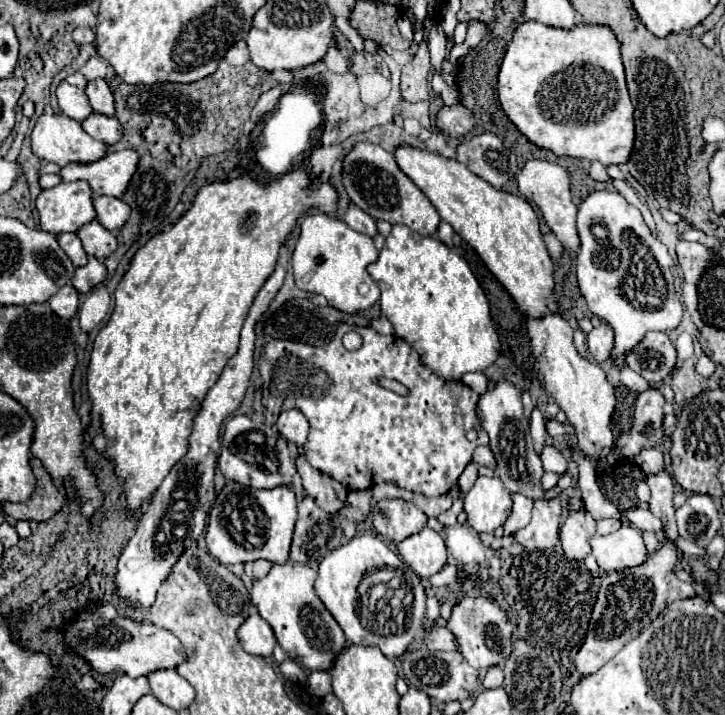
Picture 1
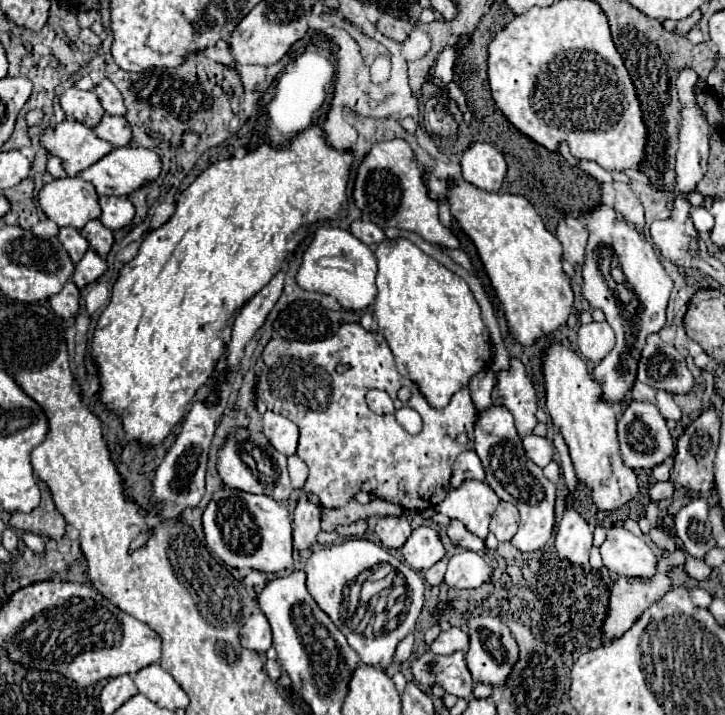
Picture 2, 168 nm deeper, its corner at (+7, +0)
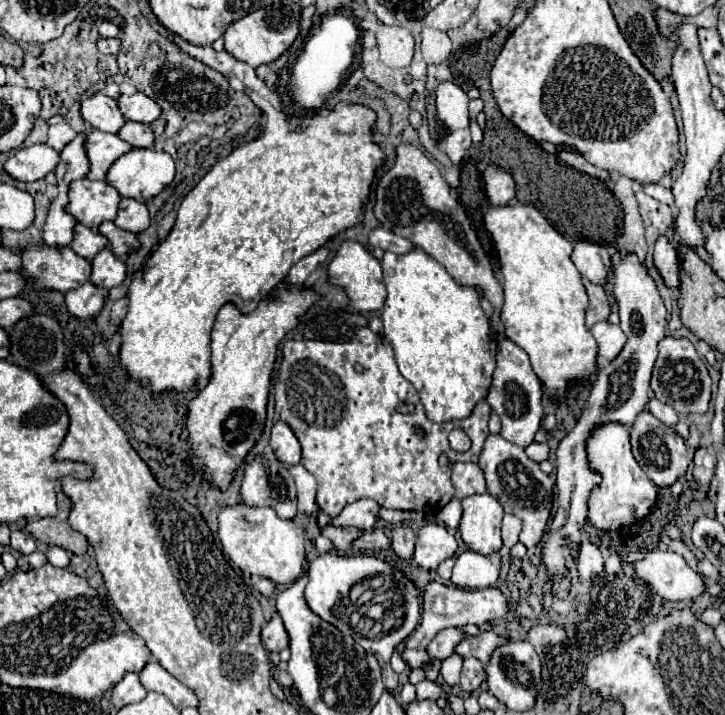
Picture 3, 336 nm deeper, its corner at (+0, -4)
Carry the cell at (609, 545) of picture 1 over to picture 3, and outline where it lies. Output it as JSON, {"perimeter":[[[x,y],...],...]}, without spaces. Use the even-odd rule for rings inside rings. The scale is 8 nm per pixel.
{"perimeter":[[[632,551],[626,557],[626,563],[634,567],[640,579],[644,579],[662,599],[668,601],[686,601],[686,599],[696,599],[706,591],[706,583],[702,575],[688,567],[688,563],[682,559],[682,555],[672,553],[672,551]]]}

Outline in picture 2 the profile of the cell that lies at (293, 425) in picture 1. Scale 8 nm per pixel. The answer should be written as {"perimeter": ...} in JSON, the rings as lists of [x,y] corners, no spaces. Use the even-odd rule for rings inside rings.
{"perimeter":[[[267,411],[263,417],[263,433],[269,439],[269,443],[285,453],[285,455],[293,455],[297,449],[297,439],[299,439],[299,429],[297,425],[273,411]]]}

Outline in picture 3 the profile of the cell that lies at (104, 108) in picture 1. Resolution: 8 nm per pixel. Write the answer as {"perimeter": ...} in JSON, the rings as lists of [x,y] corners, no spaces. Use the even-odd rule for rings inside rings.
{"perimeter":[[[134,93],[134,95],[120,95],[118,99],[118,107],[122,111],[122,115],[130,121],[140,121],[150,125],[152,121],[156,121],[162,113],[160,105],[156,105],[156,101],[152,101],[148,95],[144,93]]]}

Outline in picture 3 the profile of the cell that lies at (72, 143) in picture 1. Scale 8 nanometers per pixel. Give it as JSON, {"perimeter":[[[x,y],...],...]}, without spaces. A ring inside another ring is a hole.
{"perimeter":[[[90,131],[86,137],[86,153],[90,159],[88,179],[106,179],[106,173],[112,167],[112,163],[130,149],[132,145],[122,141],[114,133]]]}

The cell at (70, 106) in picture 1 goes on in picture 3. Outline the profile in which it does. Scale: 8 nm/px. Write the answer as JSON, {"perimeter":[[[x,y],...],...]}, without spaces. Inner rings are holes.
{"perimeter":[[[96,93],[94,97],[82,101],[80,111],[82,111],[84,121],[100,131],[118,133],[122,129],[122,125],[126,123],[126,117],[120,113],[116,101],[102,93]]]}

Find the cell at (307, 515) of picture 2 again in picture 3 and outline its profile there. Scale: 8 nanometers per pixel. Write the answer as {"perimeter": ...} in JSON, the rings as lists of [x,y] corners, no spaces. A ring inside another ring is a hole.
{"perimeter":[[[360,499],[360,501],[354,501],[352,505],[346,505],[344,511],[336,519],[328,517],[326,513],[320,513],[316,521],[318,521],[320,527],[324,527],[328,523],[334,523],[334,525],[340,525],[340,527],[354,525],[362,531],[370,531],[378,523],[378,511],[380,511],[380,505],[376,501]]]}

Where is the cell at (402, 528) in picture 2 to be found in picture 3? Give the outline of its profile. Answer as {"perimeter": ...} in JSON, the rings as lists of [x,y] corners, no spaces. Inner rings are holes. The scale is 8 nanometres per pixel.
{"perimeter":[[[398,527],[392,531],[392,551],[400,559],[410,559],[414,553],[416,533],[410,527]]]}

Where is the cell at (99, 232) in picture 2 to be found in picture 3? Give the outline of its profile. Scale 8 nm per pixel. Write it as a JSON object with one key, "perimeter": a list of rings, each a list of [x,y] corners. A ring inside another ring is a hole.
{"perimeter":[[[104,221],[98,229],[100,229],[100,233],[102,233],[104,237],[108,237],[110,249],[114,251],[116,257],[128,255],[128,253],[132,253],[132,251],[136,251],[136,249],[140,247],[140,241],[138,241],[136,233],[124,231],[124,229],[116,227],[112,221]]]}

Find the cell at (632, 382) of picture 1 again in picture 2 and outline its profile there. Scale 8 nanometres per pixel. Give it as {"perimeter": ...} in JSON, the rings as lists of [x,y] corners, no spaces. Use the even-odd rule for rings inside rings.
{"perimeter":[[[635,381],[633,389],[631,389],[631,397],[637,399],[637,401],[649,401],[649,403],[653,403],[655,401],[655,393],[657,393],[657,389],[653,389],[651,385],[645,385],[641,381]]]}

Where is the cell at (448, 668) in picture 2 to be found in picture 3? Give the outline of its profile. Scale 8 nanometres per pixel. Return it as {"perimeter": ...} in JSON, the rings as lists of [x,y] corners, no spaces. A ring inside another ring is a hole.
{"perimeter":[[[474,657],[464,659],[464,667],[462,667],[462,675],[460,675],[460,687],[468,693],[476,691],[482,681],[486,681],[486,671],[484,665],[480,661],[476,661]]]}

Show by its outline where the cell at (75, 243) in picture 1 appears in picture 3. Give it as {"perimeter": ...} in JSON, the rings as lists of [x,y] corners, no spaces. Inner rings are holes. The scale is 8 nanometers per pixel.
{"perimeter":[[[76,223],[74,241],[70,245],[74,249],[74,253],[78,253],[80,257],[92,261],[92,257],[96,257],[96,253],[100,253],[106,245],[108,245],[108,239],[100,231],[94,231],[86,225]]]}

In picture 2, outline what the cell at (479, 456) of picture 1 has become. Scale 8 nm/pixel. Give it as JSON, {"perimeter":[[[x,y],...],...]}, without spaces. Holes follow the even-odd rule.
{"perimeter":[[[463,451],[453,467],[453,477],[451,477],[451,487],[459,487],[465,479],[485,479],[485,471],[481,465],[481,459],[477,457],[475,451]]]}

